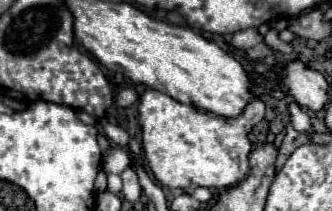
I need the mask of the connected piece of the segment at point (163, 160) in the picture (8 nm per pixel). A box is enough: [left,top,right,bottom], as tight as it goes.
[139,90,265,190]

